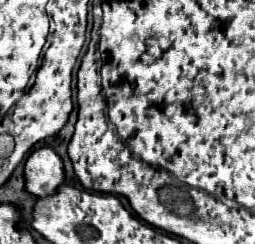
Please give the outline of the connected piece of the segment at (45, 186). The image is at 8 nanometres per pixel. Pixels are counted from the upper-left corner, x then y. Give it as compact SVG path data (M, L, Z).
M42 147L36 149L28 159L26 159L26 191L38 197L54 195L60 185L66 181L64 173L64 163L56 155L54 149Z

